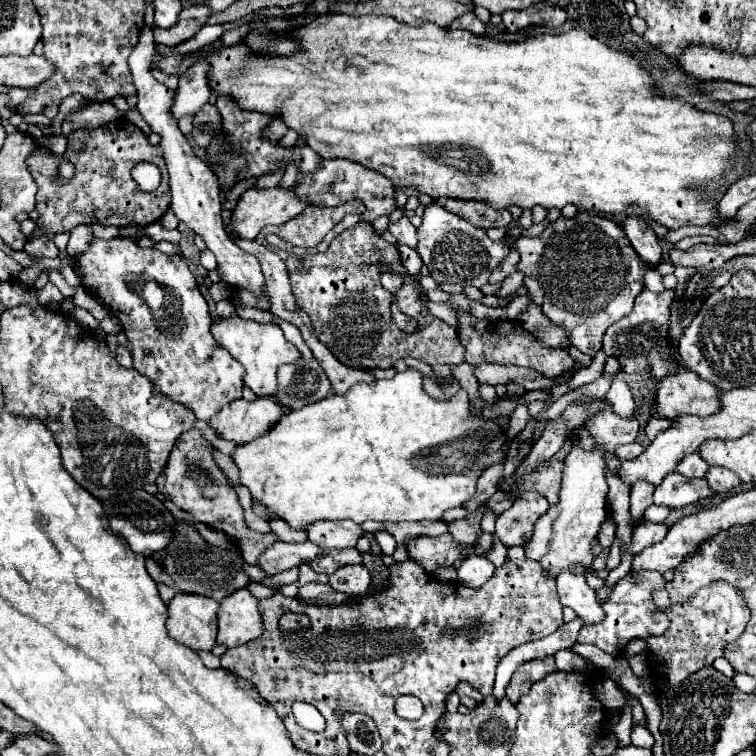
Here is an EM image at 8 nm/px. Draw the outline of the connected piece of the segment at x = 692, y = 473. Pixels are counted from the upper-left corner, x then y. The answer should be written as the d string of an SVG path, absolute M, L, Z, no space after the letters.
M693 453L693 455L687 455L679 461L679 465L675 467L677 473L683 473L685 477L699 477L703 479L709 471L709 463L705 463L699 453Z

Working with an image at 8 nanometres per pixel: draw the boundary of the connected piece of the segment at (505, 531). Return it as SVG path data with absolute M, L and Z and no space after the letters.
M525 493L519 501L513 501L511 509L497 517L495 535L503 541L503 545L525 545L533 535L535 521L549 509L547 499L539 497L539 493Z

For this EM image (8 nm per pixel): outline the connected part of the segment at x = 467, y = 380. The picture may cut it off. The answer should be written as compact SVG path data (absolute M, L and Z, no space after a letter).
M467 362L460 363L459 365L452 365L452 375L459 382L461 387L469 394L469 399L472 404L482 402L479 397L479 382L474 375L473 368Z

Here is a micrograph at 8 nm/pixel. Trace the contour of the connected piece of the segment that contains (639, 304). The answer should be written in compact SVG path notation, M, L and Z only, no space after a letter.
M645 289L637 295L633 311L629 315L625 315L623 319L619 319L613 327L607 329L607 333L603 337L603 349L601 351L607 357L617 357L621 371L639 373L639 375L649 373L657 381L679 371L681 365L675 359L675 349L673 349L671 337L667 337L673 297L675 297L673 291L653 293L653 291Z

